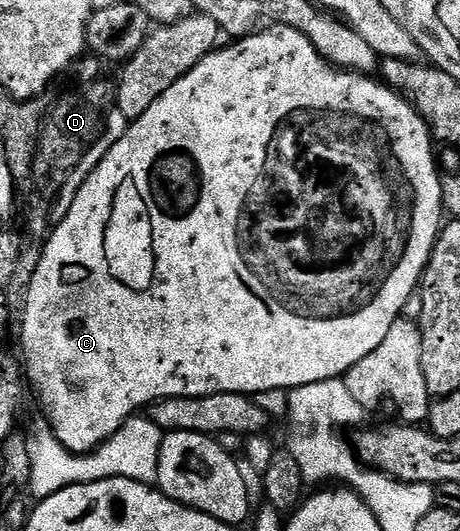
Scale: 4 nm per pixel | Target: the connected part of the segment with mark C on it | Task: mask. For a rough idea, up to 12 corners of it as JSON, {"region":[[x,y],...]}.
{"region":[[291,26],[206,54],[46,239],[91,454],[342,378],[444,225],[430,125]]}

